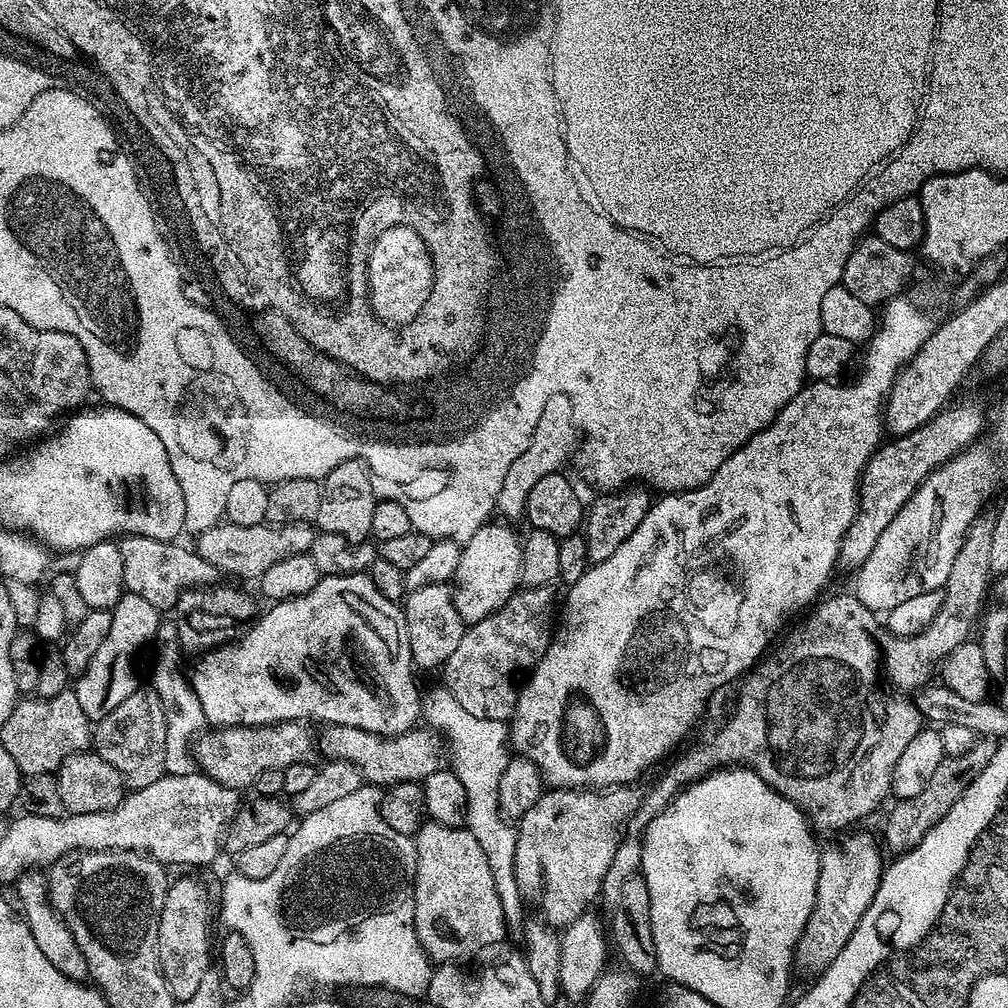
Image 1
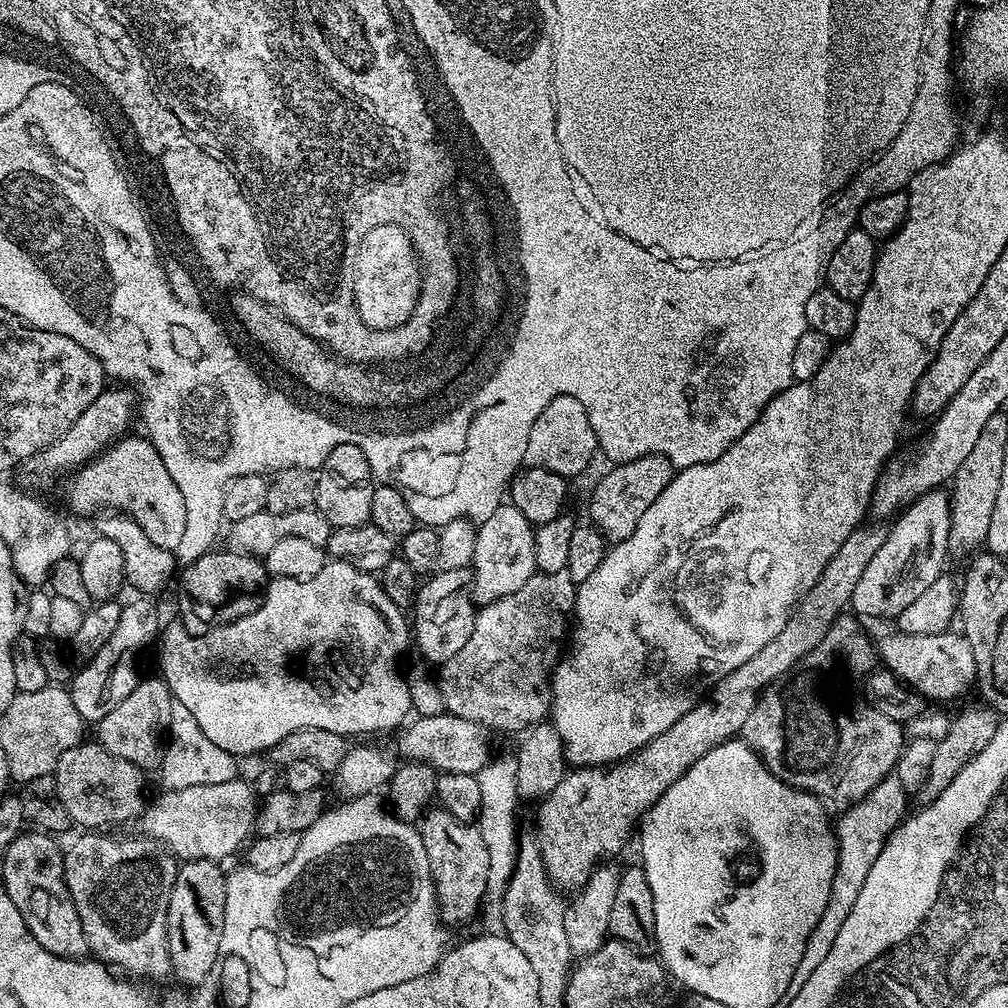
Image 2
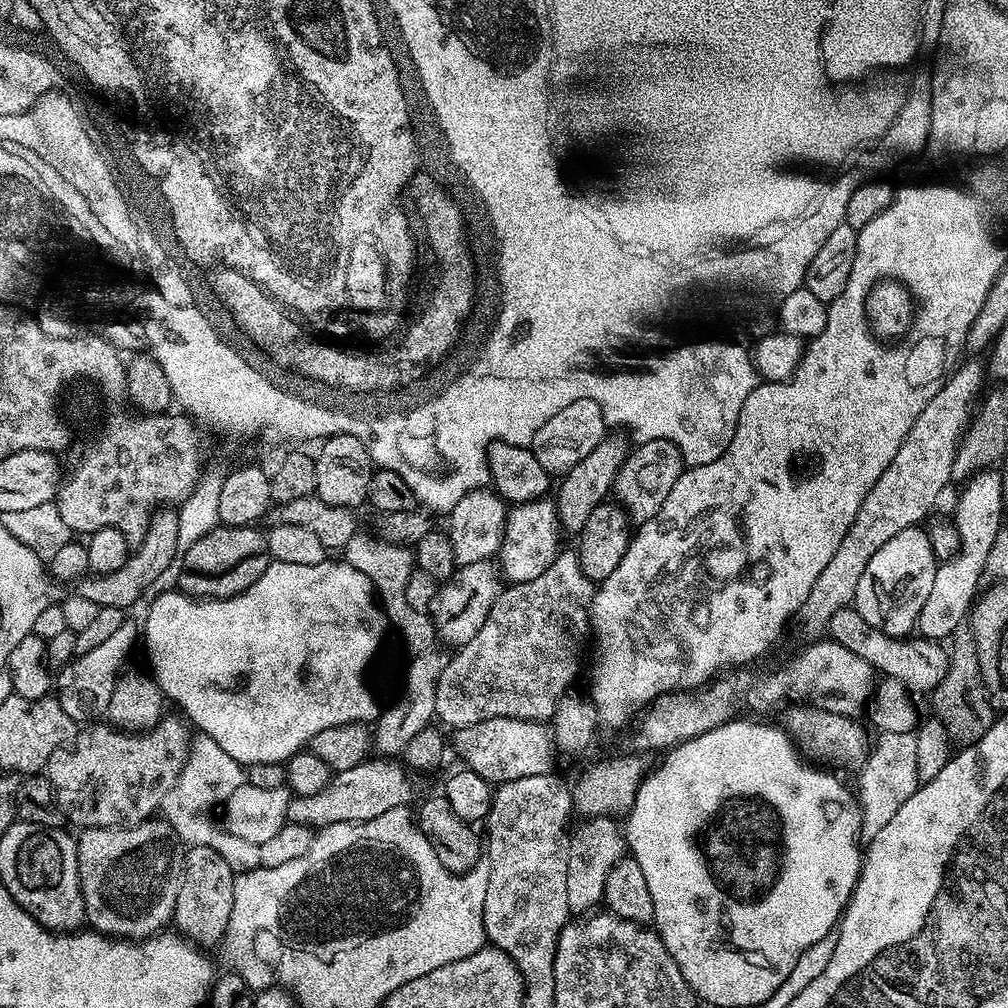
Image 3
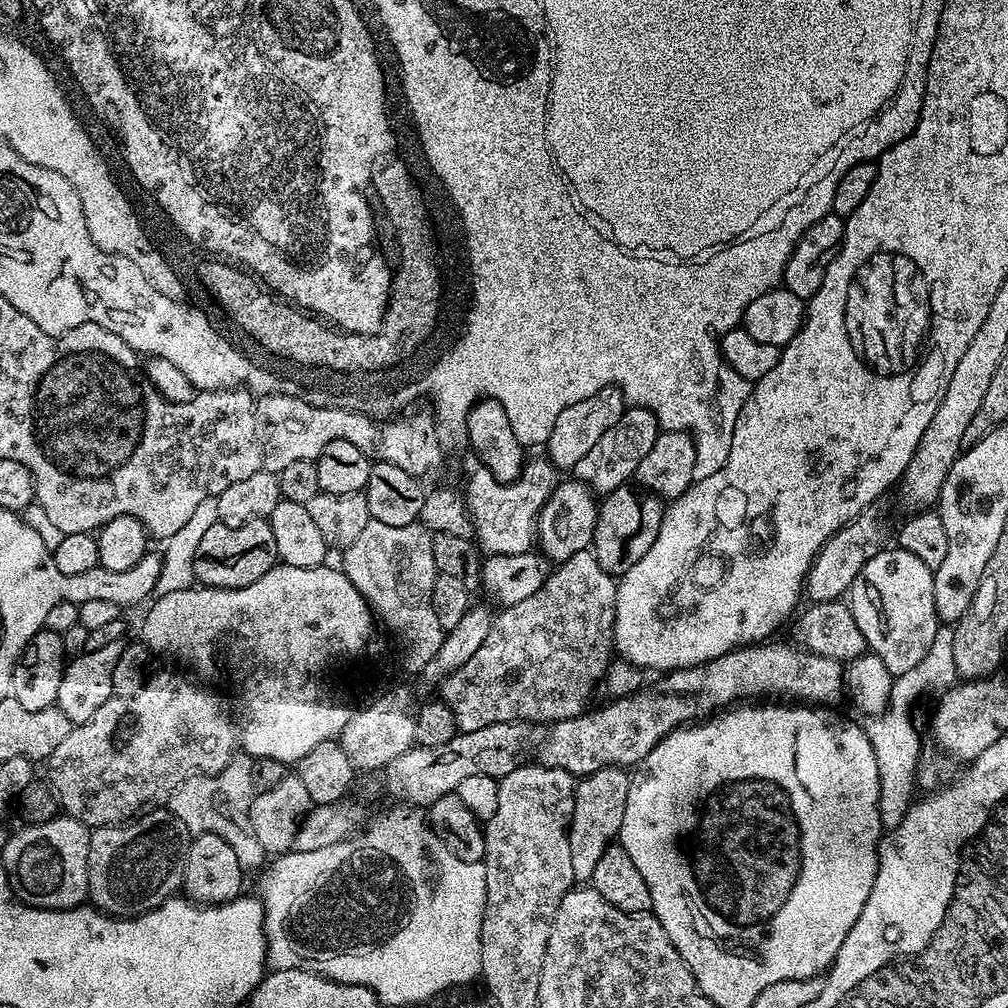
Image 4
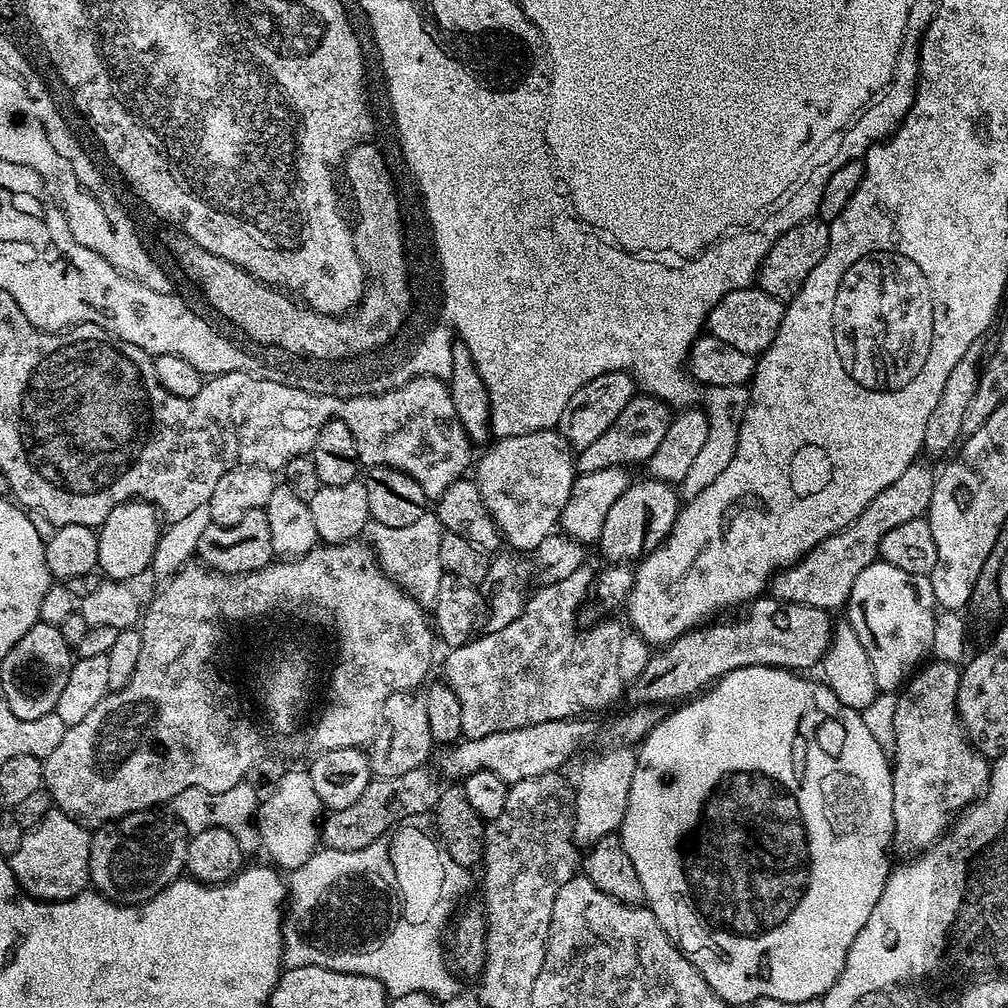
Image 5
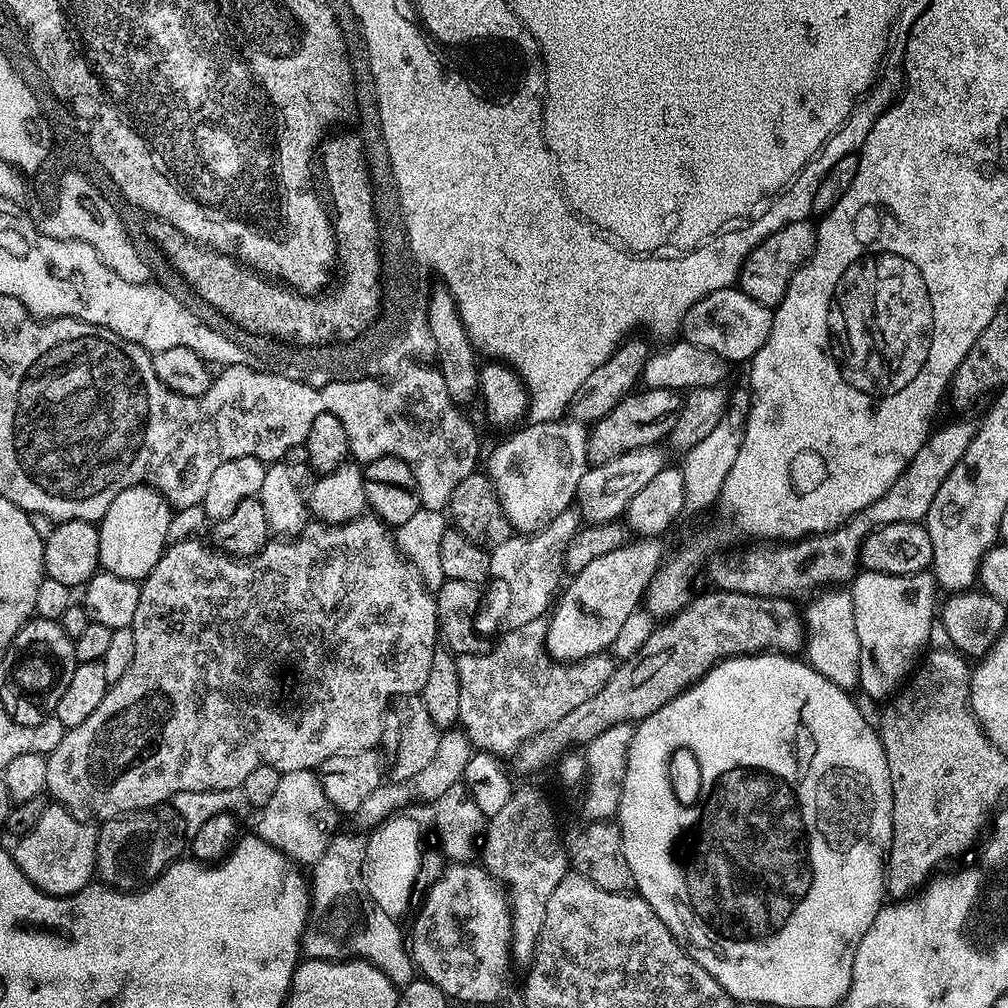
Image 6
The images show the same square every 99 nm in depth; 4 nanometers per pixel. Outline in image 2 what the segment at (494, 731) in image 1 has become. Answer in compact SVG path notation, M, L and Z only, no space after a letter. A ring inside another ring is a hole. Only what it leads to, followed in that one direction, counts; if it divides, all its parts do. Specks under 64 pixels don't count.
M508 756L495 762L486 764L481 771L476 774L479 782L479 790L482 795L480 802L480 814L476 822L476 827L482 834L482 840L486 845L489 855L490 869L487 875L487 895L496 900L501 899L513 876L516 865L516 854L519 848L518 835L516 836L516 822L514 820L514 810L518 805L516 795L517 764L515 757Z

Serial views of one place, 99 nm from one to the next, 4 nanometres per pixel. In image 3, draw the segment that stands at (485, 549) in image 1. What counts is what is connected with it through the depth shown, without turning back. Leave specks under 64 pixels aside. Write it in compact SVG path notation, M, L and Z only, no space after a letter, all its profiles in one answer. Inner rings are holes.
M541 498L530 503L517 504L506 514L504 536L499 548L501 575L509 579L513 585L533 581L556 563L560 553L558 546L558 524L556 518L556 503L550 498Z

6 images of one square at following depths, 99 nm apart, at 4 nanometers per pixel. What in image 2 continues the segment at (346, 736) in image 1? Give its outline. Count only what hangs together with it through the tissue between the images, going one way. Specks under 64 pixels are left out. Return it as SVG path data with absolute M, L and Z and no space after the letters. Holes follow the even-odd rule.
M420 714L415 719L399 733L401 736L398 752L401 757L404 755L405 761L428 764L437 773L458 774L477 774L489 763L488 740L484 737L486 732L481 725L451 714Z

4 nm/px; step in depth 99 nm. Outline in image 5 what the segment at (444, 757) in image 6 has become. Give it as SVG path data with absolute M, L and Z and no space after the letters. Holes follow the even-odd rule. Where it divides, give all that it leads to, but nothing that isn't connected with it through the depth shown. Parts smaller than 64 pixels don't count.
M427 767L415 768L401 776L386 778L375 777L362 790L362 798L346 810L329 811L323 817L320 826L320 840L323 847L334 850L362 850L376 840L385 839L388 831L399 820L408 820L411 816L420 816L423 812L431 813L435 809L442 791L441 785L432 784Z

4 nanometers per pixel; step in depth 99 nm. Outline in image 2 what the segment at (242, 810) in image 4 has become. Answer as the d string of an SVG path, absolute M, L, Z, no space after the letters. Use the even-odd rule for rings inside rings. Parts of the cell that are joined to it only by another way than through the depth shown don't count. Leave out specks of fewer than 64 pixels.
M174 702L170 706L170 722L166 733L164 745L164 759L161 760L158 769L160 780L165 789L185 788L186 786L214 786L218 782L230 782L237 779L236 772L237 757L229 752L222 752L202 729L198 722L194 722L194 714L186 710L186 706Z

